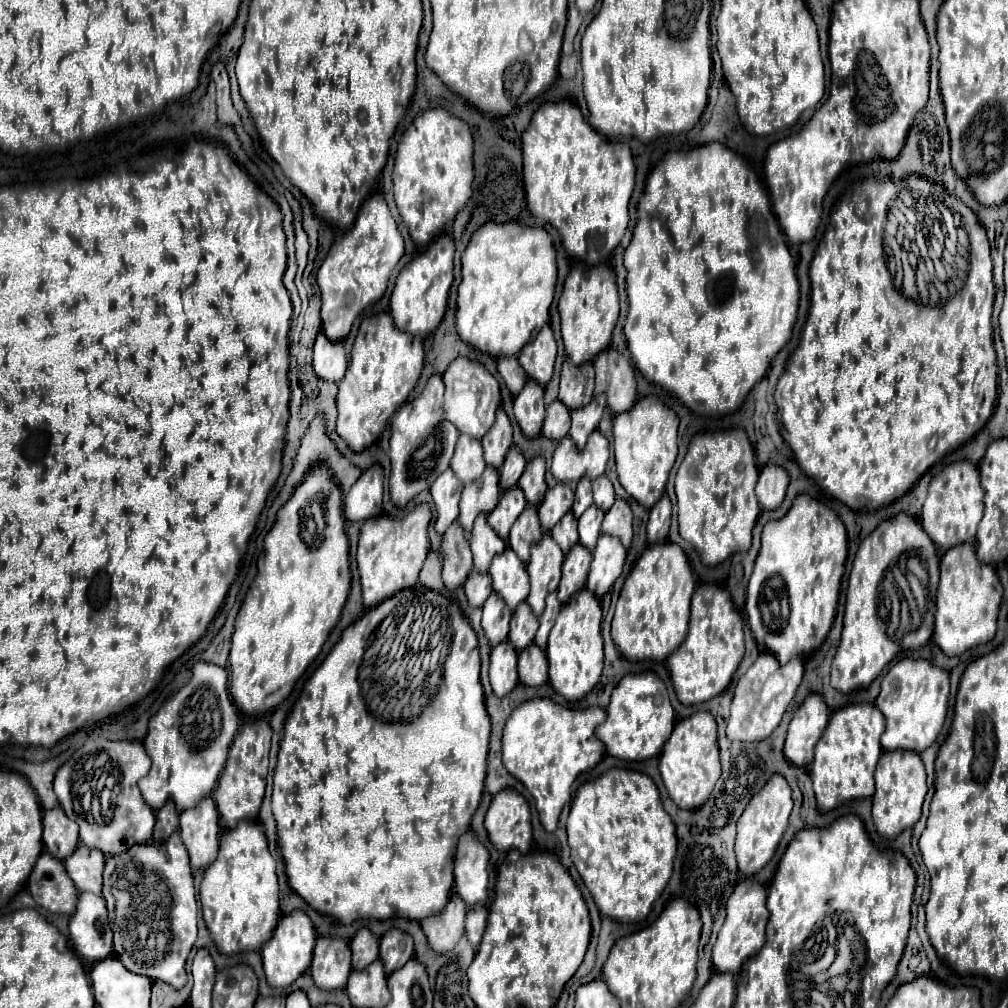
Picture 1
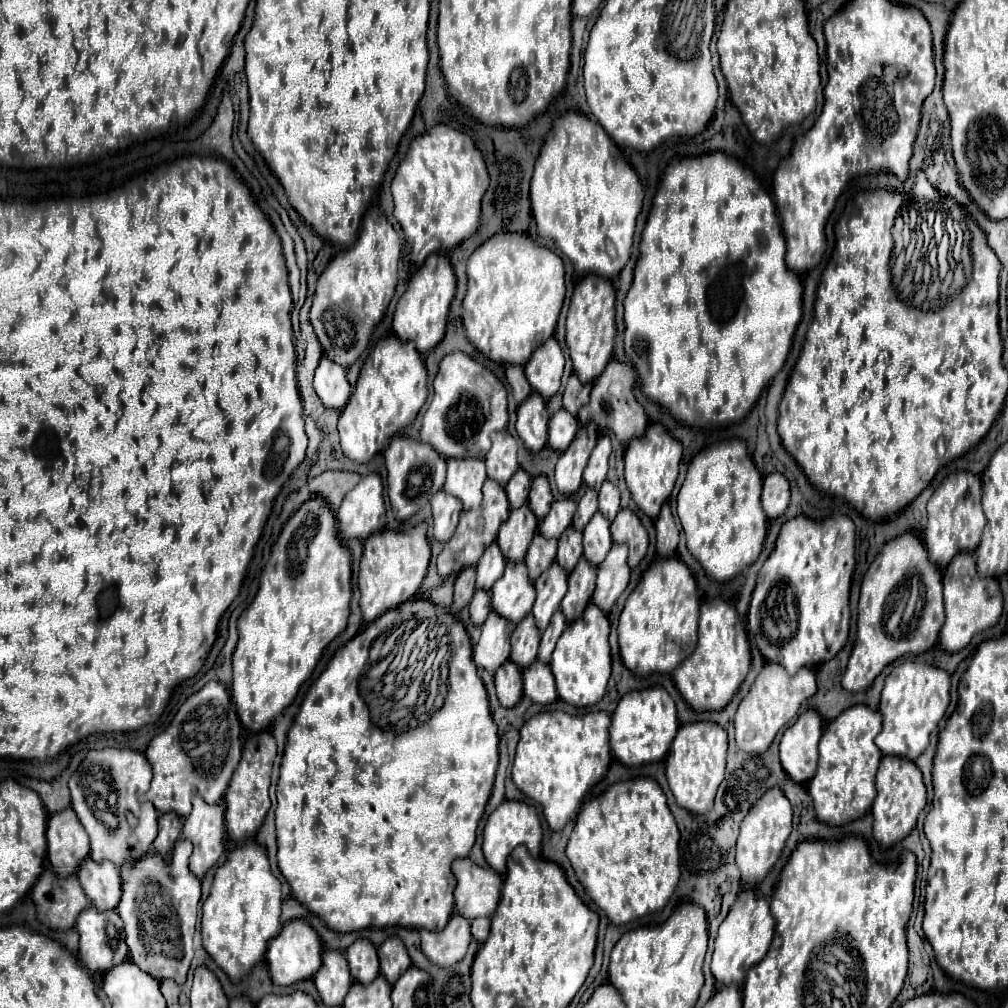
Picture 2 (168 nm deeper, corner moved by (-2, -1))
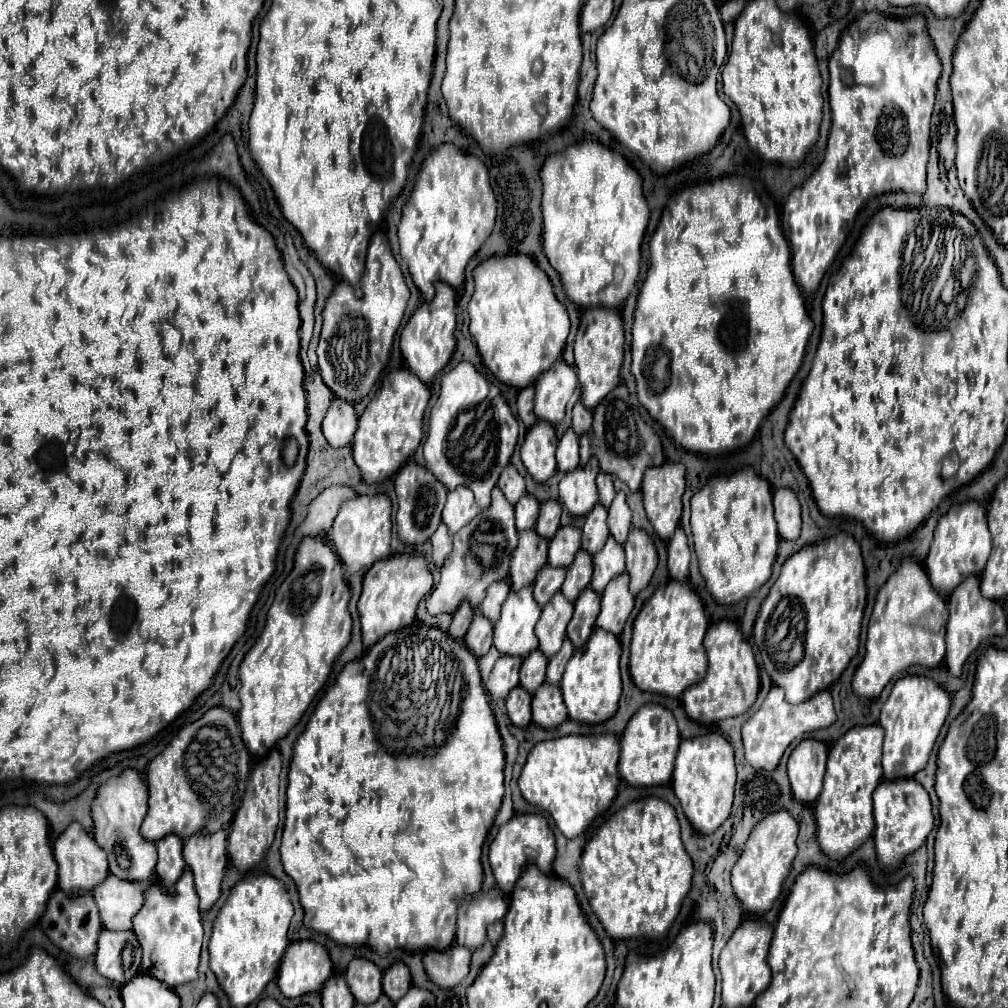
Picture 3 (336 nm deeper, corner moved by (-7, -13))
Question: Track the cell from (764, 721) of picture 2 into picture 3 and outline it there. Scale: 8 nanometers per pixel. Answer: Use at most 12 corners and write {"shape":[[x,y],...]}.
{"shape":[[771,687],[743,725],[745,757],[773,771],[803,733],[837,721],[829,691],[793,705]]}

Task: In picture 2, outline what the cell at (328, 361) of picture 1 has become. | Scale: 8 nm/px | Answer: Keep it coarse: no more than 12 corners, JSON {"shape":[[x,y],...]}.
{"shape":[[322,355],[314,389],[344,409],[352,393],[346,369]]}

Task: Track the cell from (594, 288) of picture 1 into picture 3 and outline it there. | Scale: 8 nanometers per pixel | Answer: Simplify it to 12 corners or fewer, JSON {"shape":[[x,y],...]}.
{"shape":[[581,313],[575,367],[595,409],[621,383],[623,321]]}

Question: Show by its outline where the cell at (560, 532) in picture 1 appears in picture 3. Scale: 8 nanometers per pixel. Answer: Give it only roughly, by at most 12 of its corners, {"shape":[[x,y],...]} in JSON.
{"shape":[[587,551],[575,555],[561,593],[575,603],[589,585],[593,559]]}

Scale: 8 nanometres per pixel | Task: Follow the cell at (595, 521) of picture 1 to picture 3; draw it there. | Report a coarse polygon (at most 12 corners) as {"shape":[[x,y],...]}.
{"shape":[[609,537],[593,557],[591,589],[623,575],[625,551]]}

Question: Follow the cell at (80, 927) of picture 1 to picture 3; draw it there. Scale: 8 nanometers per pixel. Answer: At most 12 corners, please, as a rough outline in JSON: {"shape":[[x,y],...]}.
{"shape":[[103,929],[95,967],[125,985],[139,975],[135,933]]}

